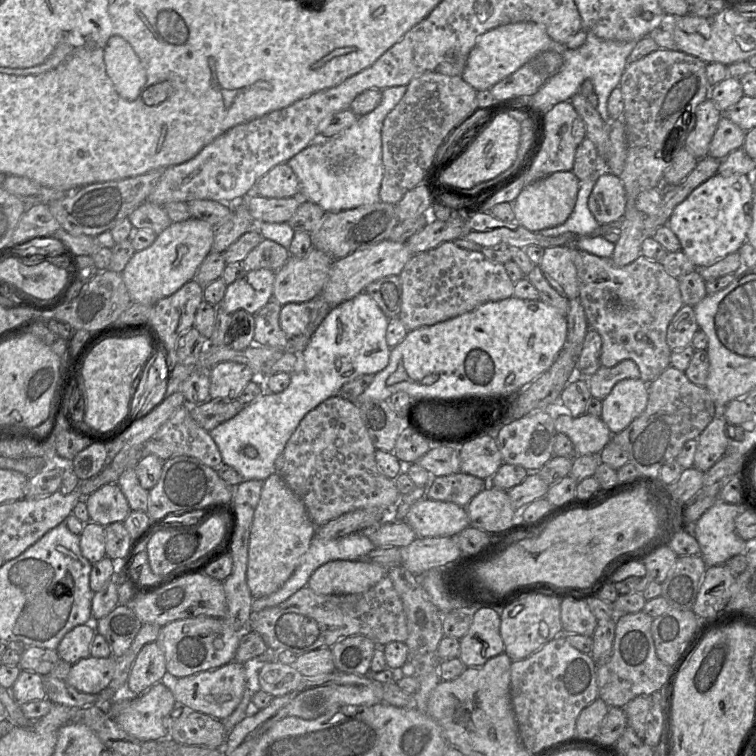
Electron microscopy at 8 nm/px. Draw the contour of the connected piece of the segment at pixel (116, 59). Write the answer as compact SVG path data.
M120 36L110 37L105 45L104 64L118 95L127 101L135 100L143 90L147 76L132 46Z

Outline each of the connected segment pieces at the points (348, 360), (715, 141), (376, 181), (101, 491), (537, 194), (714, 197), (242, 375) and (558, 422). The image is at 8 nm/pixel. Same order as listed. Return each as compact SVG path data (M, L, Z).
M366 292L333 307L319 325L308 345L301 352L304 368L291 374L290 385L280 393L264 391L255 401L246 405L236 416L212 429L209 433L222 456L223 464L233 467L243 480L262 480L274 471L277 458L283 453L290 437L305 415L326 399L337 396L341 387L362 375L377 374L387 367L392 348L386 341L390 318Z
M722 116L710 143L708 156L724 160L730 153L743 147L745 136L744 130L727 117Z
M405 85L383 89L382 100L372 112L358 116L356 122L340 134L327 140L317 140L311 143L286 162L299 180L299 196L302 201L315 203L325 212L341 212L380 202L380 188L384 176L382 126L386 116L400 102L406 91Z
M117 483L100 487L85 498L90 520L103 527L123 522L131 512L126 497Z
M572 171L555 172L527 185L513 202L516 222L531 232L563 224L573 212L580 180Z
M716 174L676 206L667 226L677 236L681 251L695 267L705 268L738 252L747 241L747 232L752 224L752 201L752 176L734 174L725 177Z
M221 362L211 368L210 398L238 399L247 384L257 378L245 364Z
M584 414L579 417L561 415L554 420L557 433L563 433L572 441L575 456L599 455L612 439L612 433L601 417Z

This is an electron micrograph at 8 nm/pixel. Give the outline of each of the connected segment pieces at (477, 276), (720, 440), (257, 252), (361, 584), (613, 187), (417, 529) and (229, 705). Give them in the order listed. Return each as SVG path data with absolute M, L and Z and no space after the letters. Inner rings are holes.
M444 242L434 249L413 255L399 276L402 284L399 318L409 331L454 318L486 302L514 296L515 283L508 276L504 264L492 263L481 252L463 249L454 242Z
M718 414L697 438L694 467L702 472L712 468L727 451L726 424Z
M263 239L243 260L245 272L262 268L279 271L290 257L287 248L272 241Z
M333 560L317 568L307 586L317 594L362 593L381 581L387 570L362 560Z
M601 172L588 198L588 208L600 225L623 217L626 209L626 192L619 176Z
M427 497L411 506L405 522L417 537L452 537L469 526L465 507Z
M235 661L215 669L169 681L178 704L220 721L225 721L235 711L248 686L244 665Z

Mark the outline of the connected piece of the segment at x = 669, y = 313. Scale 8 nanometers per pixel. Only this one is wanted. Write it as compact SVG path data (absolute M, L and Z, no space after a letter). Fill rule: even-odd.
M577 249L575 267L588 330L597 331L602 339L601 366L611 368L621 361L632 360L638 366L643 382L654 381L671 366L667 330L684 305L678 279L669 275L660 262L642 254L632 263L618 267L610 258Z

